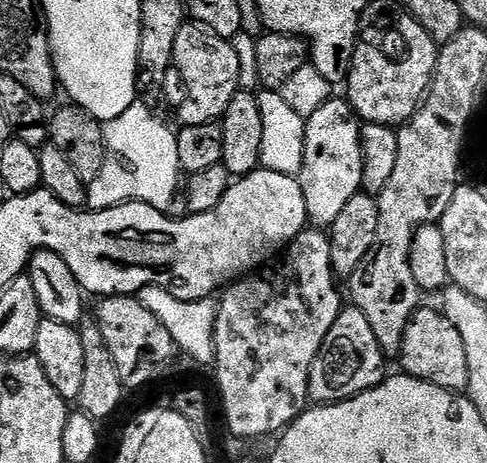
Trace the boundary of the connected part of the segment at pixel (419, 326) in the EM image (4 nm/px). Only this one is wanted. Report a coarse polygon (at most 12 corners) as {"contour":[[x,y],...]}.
{"contour":[[438,308],[405,327],[402,372],[466,394],[465,339]]}

